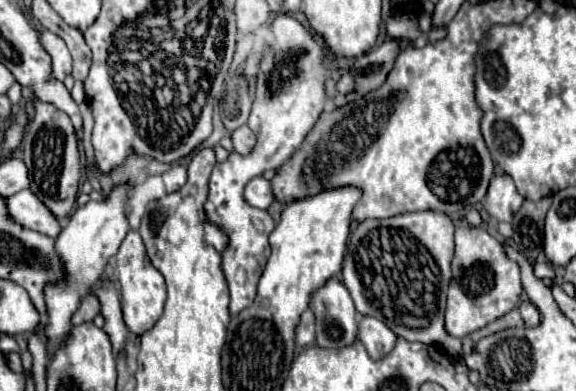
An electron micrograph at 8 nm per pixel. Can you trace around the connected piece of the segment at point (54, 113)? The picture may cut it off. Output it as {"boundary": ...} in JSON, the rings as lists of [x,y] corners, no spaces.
{"boundary":[[[36,101],[36,117],[32,117],[24,135],[24,163],[28,167],[30,191],[48,207],[48,211],[64,223],[76,203],[80,179],[80,153],[78,139],[70,117],[50,103]]]}

